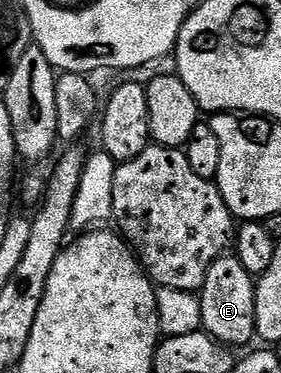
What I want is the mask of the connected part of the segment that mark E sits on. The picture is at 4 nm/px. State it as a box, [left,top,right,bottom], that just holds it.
[199,254,256,348]

